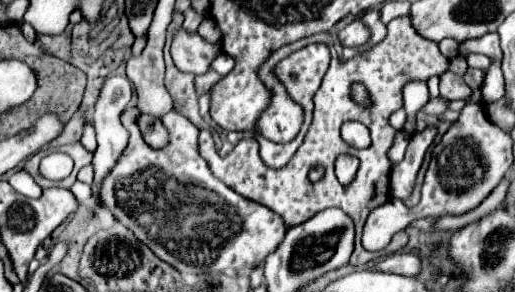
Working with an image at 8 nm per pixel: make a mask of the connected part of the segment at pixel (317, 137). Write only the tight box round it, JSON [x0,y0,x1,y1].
[199,16,449,266]

